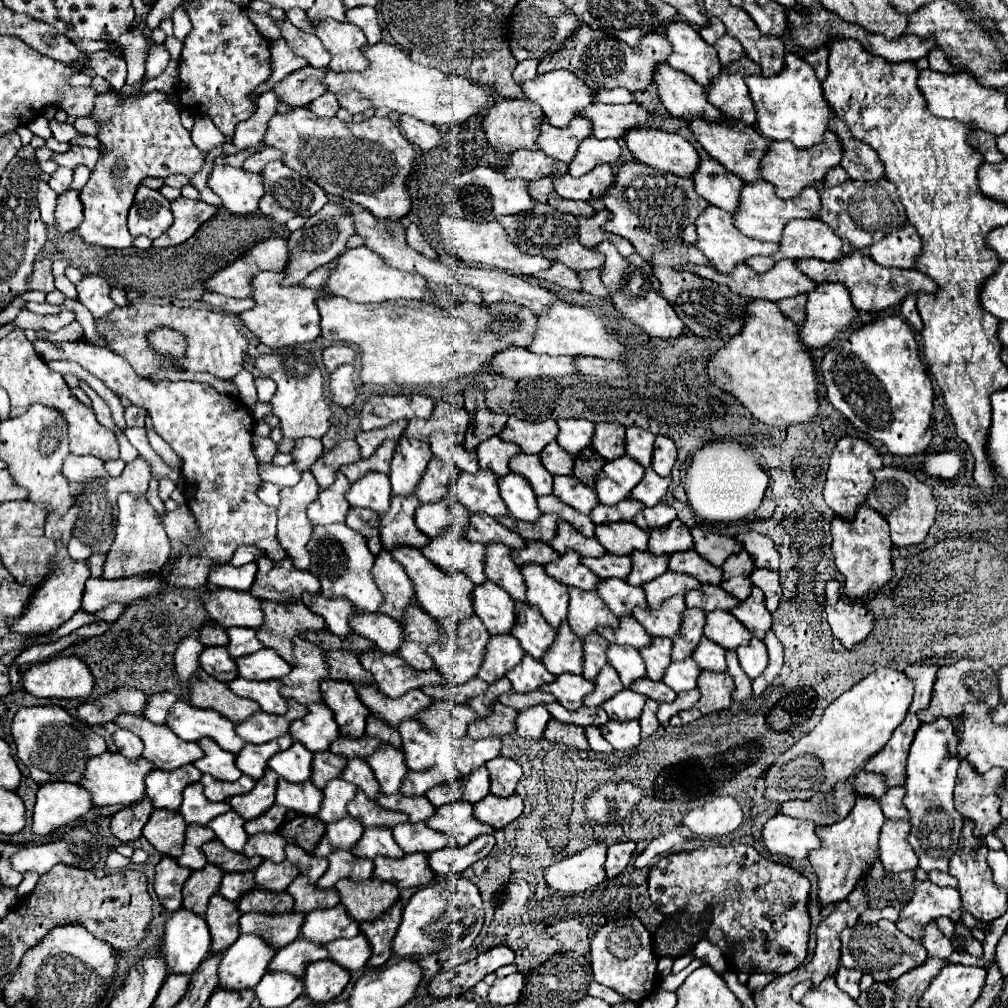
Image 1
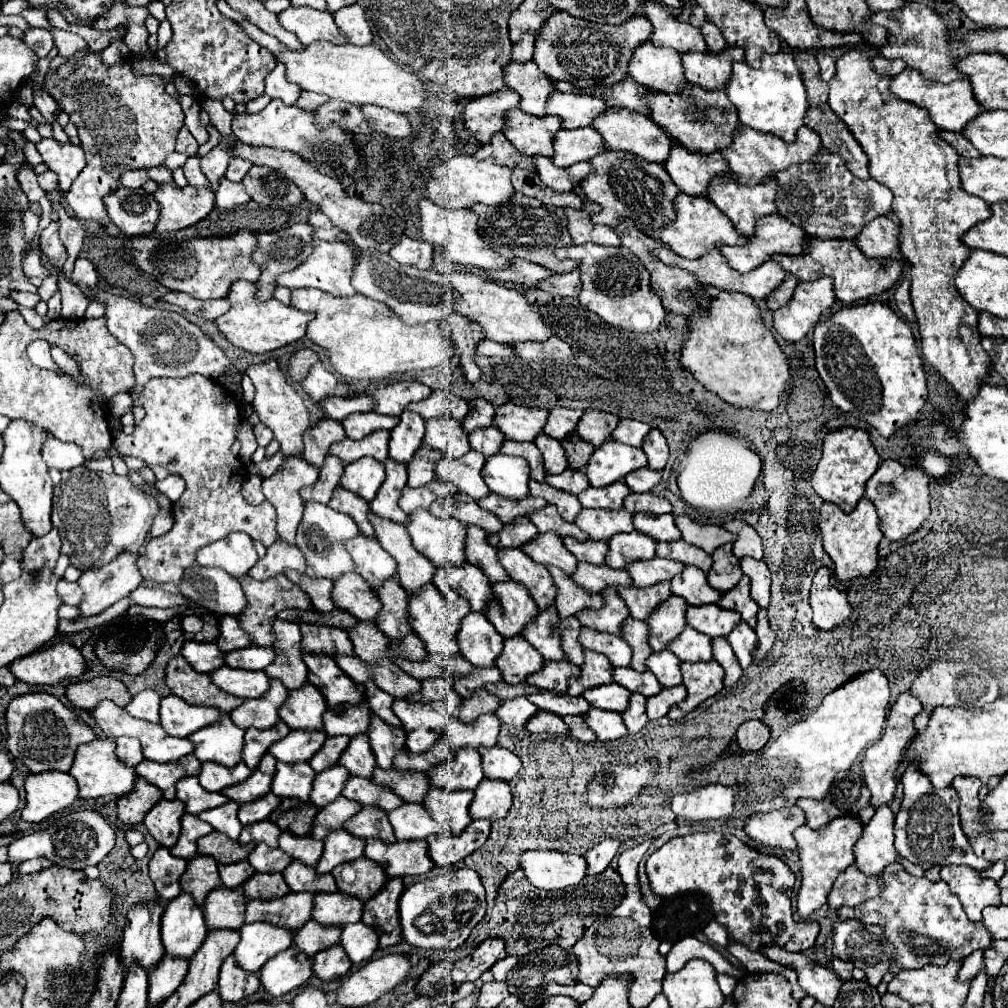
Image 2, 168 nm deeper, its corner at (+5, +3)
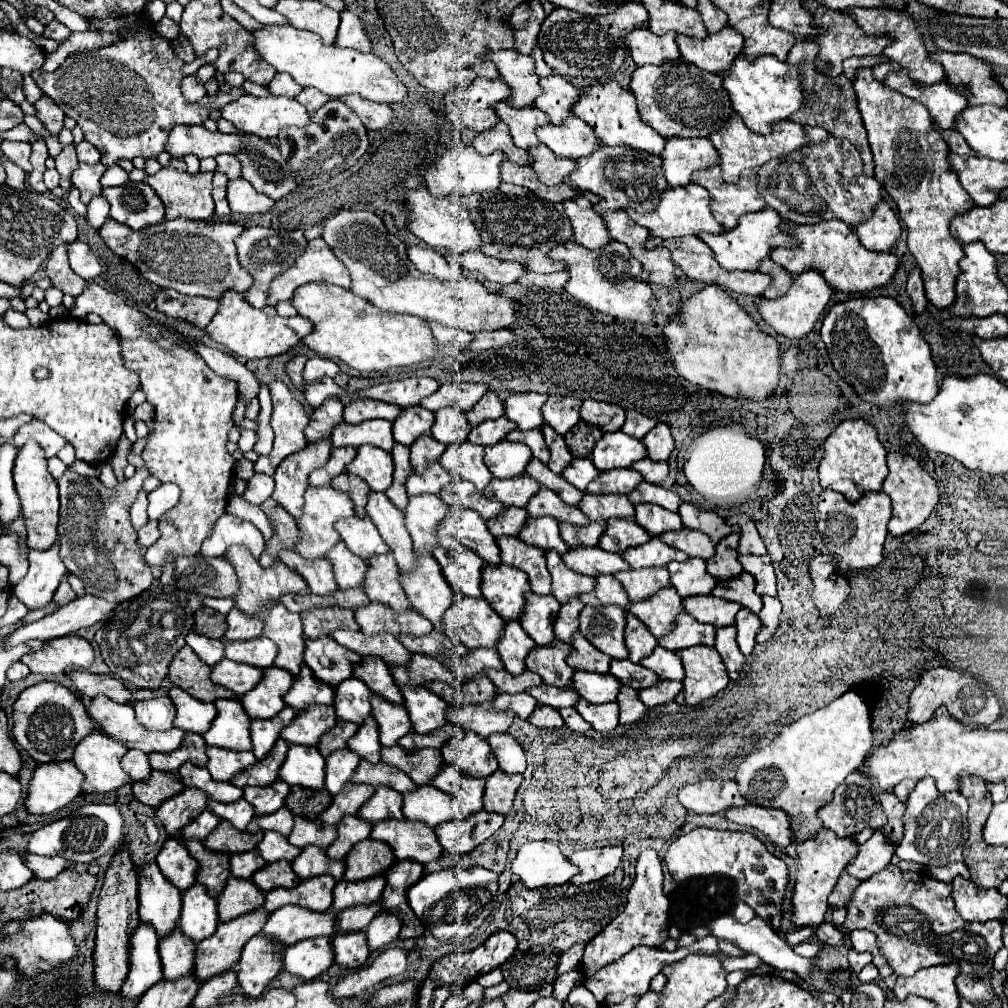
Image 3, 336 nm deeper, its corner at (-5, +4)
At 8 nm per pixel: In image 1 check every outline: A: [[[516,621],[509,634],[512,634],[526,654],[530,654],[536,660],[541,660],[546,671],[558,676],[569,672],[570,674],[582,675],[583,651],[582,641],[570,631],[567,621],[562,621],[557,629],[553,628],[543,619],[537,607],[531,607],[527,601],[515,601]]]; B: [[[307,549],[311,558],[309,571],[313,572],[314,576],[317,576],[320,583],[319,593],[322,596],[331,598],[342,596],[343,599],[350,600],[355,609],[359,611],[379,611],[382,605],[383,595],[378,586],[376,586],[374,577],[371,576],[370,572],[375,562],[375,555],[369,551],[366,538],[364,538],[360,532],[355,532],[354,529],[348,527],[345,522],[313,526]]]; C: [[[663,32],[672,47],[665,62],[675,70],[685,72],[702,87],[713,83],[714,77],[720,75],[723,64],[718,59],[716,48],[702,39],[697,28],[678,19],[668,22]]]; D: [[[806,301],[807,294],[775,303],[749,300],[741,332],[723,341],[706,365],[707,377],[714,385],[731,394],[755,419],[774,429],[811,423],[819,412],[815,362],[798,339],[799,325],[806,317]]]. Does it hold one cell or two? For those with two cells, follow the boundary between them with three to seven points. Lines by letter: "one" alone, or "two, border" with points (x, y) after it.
A: two, border (556, 629), (553, 642), (543, 653), (541, 659)
B: one
C: one
D: two, border (775, 302), (777, 307), (798, 325)

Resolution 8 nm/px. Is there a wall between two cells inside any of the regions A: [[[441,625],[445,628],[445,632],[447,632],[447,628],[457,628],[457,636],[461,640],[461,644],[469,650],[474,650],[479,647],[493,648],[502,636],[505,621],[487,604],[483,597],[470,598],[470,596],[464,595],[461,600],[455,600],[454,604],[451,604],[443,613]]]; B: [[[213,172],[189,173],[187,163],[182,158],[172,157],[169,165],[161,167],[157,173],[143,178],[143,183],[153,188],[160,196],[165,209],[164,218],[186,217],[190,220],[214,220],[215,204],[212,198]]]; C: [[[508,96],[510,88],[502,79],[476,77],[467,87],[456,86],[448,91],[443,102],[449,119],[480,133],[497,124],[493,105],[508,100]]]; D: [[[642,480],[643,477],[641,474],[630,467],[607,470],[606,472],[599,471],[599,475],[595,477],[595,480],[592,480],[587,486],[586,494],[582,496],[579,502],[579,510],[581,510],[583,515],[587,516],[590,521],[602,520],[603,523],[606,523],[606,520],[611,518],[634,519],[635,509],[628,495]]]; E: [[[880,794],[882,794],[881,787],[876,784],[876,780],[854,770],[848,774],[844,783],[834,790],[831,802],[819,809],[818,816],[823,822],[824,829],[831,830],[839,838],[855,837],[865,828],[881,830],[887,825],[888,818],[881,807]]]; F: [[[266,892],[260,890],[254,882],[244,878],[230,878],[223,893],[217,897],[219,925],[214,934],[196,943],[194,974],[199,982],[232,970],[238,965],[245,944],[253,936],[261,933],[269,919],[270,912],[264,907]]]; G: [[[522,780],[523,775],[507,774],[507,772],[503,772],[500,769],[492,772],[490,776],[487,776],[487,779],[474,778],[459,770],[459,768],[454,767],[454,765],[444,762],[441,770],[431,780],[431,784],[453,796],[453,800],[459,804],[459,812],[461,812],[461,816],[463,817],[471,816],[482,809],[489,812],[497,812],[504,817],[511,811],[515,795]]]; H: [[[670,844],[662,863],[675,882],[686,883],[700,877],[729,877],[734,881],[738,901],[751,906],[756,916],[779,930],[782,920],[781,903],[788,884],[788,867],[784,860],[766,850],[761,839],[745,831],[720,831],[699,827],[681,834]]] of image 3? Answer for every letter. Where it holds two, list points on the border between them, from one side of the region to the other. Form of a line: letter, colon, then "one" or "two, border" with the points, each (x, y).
A: one
B: one
C: one
D: two, border (586, 493), (625, 493), (627, 495)
E: one
F: two, border (263, 905), (261, 904), (253, 910), (230, 920), (220, 921)
G: two, border (486, 779), (482, 793), (482, 805), (484, 808)
H: one

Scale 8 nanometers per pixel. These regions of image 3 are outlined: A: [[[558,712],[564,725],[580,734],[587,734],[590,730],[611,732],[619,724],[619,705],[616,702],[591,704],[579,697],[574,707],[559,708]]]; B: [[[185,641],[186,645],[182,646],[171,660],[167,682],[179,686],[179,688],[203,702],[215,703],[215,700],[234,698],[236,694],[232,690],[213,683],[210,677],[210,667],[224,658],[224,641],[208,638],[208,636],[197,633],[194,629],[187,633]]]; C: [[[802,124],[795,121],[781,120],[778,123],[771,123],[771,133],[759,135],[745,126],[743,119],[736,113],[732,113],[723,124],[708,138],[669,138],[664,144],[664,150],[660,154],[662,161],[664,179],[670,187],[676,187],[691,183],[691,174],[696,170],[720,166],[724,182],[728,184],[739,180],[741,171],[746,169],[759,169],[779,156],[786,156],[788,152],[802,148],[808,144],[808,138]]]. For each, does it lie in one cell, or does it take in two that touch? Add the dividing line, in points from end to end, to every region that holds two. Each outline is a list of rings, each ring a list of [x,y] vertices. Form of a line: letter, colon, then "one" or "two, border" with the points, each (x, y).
A: two, border (574, 706), (574, 709), (592, 729)
B: two, border (186, 645), (197, 656), (209, 667)
C: two, border (708, 138), (718, 155), (719, 164)

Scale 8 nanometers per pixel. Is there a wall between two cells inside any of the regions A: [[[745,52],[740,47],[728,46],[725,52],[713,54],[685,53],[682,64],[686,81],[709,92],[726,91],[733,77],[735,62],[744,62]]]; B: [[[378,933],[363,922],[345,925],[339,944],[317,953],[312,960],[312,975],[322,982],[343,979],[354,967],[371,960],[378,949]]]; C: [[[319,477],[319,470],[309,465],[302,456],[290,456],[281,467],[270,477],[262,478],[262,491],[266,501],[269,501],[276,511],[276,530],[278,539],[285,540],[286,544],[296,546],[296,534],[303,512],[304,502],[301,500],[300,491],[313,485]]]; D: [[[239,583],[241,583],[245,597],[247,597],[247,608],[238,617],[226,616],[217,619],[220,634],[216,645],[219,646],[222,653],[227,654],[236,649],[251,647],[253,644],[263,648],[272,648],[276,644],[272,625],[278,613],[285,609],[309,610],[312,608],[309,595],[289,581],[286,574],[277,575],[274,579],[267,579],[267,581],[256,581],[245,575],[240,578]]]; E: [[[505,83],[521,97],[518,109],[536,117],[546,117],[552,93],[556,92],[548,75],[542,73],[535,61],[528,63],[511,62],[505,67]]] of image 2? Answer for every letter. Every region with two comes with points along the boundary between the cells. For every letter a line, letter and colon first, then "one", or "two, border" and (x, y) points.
A: one
B: two, border (340, 943), (341, 948), (353, 967)
C: one
D: two, border (235, 618), (243, 630), (254, 643)
E: one

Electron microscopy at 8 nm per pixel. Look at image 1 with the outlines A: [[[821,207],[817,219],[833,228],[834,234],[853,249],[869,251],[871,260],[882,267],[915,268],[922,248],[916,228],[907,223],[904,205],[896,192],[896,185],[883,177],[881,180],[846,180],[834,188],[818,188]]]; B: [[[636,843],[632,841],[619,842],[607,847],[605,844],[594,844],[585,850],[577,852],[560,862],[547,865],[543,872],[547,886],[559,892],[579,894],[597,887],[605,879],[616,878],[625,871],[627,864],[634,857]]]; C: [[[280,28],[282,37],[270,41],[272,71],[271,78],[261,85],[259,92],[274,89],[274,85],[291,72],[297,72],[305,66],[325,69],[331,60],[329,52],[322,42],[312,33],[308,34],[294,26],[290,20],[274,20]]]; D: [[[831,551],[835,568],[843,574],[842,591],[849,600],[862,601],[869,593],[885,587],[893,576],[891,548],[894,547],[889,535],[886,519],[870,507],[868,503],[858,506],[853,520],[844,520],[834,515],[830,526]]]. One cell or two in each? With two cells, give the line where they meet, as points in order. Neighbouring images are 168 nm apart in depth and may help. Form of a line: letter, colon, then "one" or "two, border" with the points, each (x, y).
A: two, border (907, 223), (890, 231), (865, 249)
B: two, border (607, 847), (604, 863), (604, 872), (607, 878)
C: two, border (281, 37), (292, 51), (309, 64)
D: one

